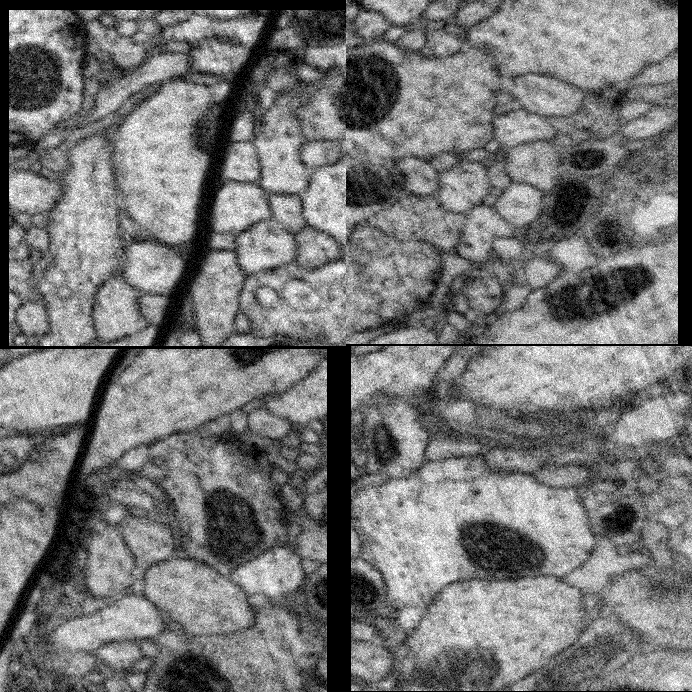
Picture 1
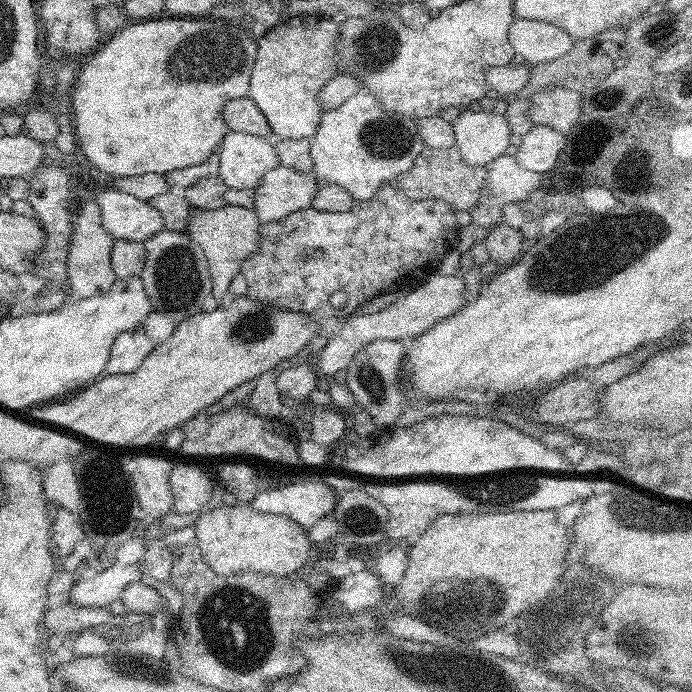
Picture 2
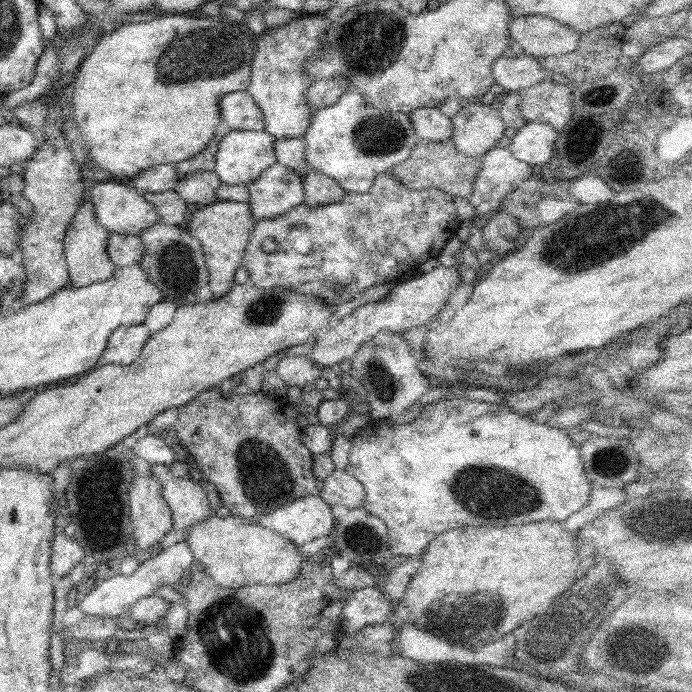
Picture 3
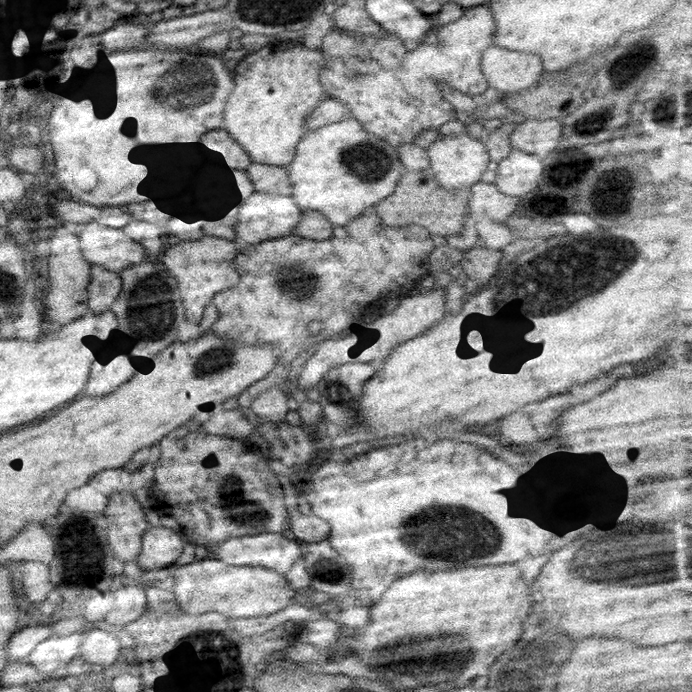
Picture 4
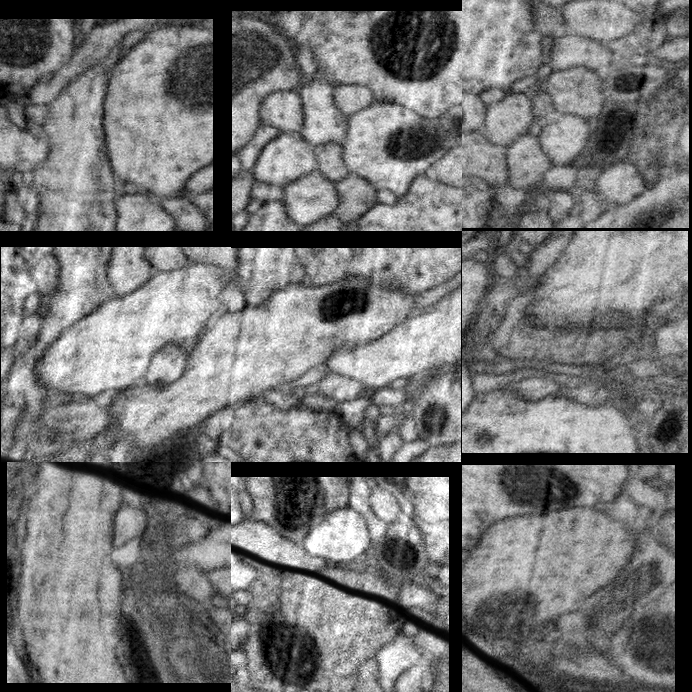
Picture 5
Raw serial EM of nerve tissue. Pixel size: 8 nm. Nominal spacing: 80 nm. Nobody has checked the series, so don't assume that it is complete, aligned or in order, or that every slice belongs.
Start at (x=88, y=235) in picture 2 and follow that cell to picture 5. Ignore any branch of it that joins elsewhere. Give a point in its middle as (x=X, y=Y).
(x=127, y=272)

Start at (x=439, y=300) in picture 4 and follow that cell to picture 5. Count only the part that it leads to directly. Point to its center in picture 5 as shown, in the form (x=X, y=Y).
(x=453, y=330)

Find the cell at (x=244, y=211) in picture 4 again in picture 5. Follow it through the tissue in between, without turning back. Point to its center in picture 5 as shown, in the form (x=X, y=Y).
(x=310, y=199)

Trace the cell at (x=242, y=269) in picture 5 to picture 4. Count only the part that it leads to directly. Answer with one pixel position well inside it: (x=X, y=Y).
(x=203, y=268)

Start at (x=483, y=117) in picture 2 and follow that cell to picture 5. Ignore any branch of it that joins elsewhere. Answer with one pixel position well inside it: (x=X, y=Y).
(x=506, y=122)

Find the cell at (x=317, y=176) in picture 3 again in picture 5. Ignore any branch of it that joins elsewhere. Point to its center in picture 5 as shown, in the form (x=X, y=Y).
(x=356, y=198)

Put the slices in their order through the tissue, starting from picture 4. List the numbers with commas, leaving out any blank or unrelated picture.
4, 2, 3, 1, 5

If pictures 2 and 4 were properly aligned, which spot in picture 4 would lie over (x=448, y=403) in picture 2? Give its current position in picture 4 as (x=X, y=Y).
(x=422, y=424)

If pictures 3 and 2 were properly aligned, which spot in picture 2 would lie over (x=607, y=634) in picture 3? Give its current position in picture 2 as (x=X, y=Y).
(x=609, y=623)

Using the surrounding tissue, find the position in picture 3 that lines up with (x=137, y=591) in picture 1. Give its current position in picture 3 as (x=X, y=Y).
(x=175, y=548)

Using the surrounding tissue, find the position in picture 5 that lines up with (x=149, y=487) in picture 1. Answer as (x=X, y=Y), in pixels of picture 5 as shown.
(x=228, y=456)

